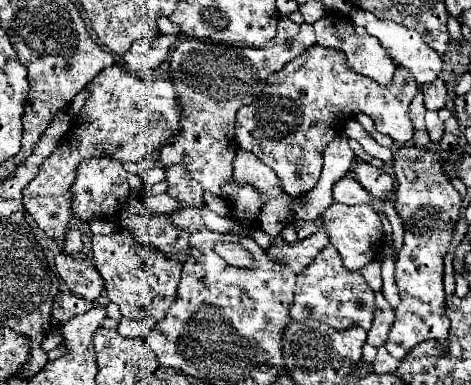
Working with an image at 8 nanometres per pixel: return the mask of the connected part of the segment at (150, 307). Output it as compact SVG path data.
M115 231L111 235L93 235L93 263L105 281L105 291L113 303L119 305L127 319L153 319L161 321L167 307L175 301L181 263L179 257L165 257L163 253L137 243L129 233Z

